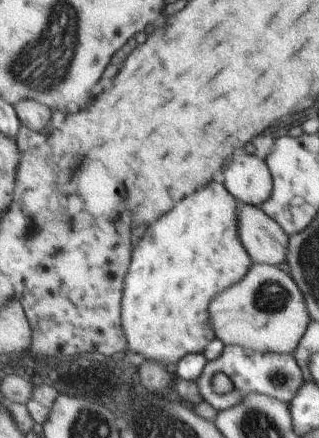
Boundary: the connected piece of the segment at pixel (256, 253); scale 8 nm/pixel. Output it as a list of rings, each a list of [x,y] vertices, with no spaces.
[[[239,204],[238,234],[253,263],[278,266],[286,260],[289,236],[262,208]]]

